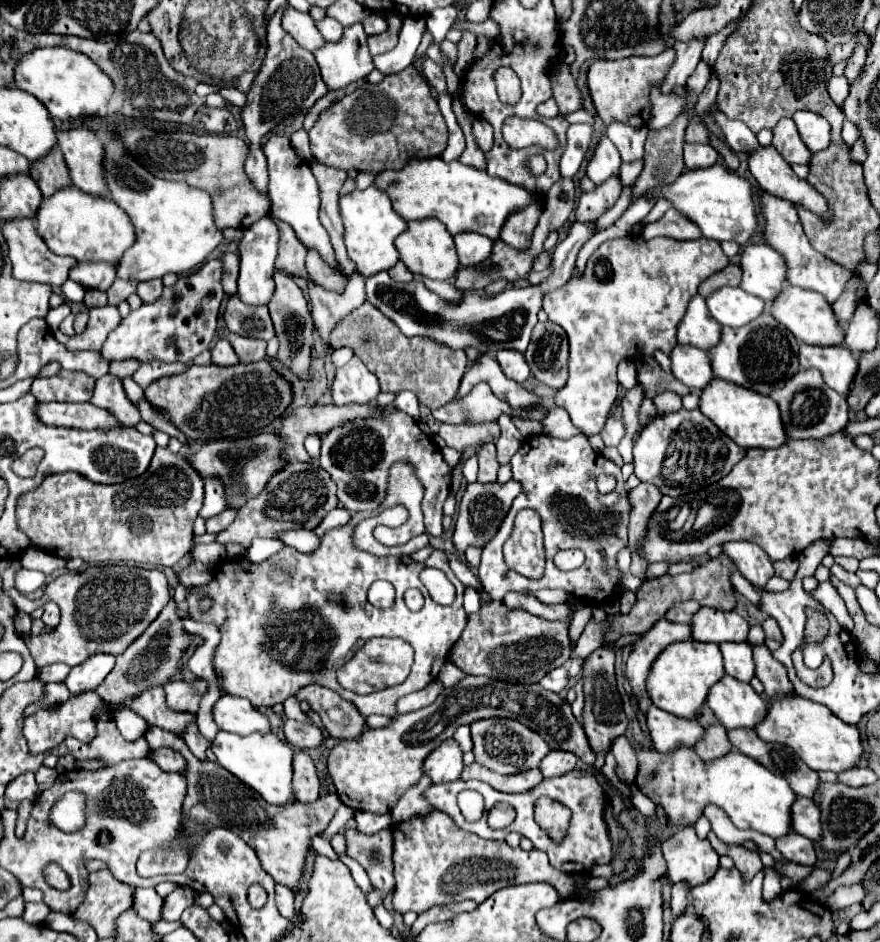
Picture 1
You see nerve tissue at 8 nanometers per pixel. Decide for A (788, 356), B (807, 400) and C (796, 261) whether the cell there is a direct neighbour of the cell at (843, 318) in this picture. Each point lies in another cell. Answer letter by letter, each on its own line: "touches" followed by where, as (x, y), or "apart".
A: apart
B: apart
C: touches (844, 291)

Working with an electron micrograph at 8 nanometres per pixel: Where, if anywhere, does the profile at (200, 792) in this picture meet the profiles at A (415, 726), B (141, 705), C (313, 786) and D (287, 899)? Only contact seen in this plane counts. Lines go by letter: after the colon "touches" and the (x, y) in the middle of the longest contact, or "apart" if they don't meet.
A: touches (339, 798)
B: touches (165, 729)
C: touches (307, 802)
D: touches (284, 884)

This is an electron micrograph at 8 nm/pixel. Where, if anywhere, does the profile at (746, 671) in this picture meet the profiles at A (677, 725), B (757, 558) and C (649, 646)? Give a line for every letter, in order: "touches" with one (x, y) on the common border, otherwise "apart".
A: apart
B: apart
C: apart

